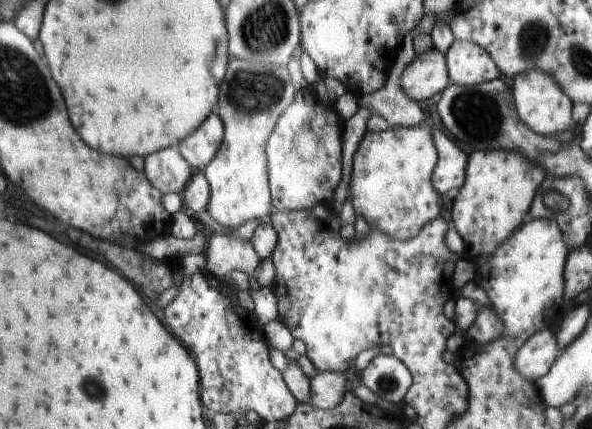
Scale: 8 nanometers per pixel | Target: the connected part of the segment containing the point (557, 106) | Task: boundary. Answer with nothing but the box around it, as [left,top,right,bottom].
[512,67,574,137]

